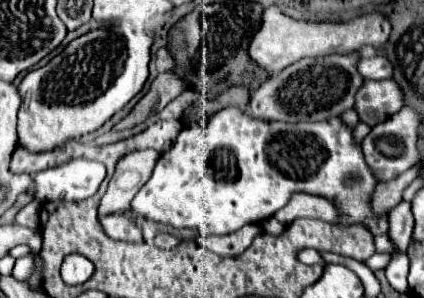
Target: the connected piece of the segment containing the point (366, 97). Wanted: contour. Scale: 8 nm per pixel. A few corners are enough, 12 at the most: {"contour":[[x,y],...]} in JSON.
{"contour":[[394,80],[364,82],[354,110],[376,126],[402,108]]}

